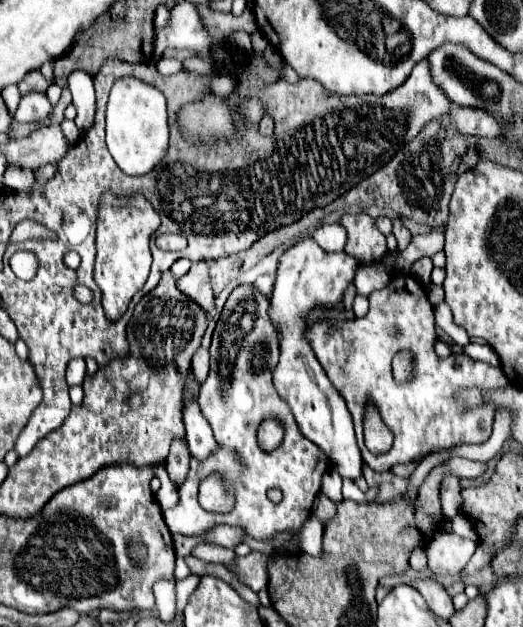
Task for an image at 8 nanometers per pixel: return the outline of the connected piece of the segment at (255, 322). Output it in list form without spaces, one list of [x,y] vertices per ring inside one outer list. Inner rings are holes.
[[[238,285],[230,293],[222,309],[210,345],[210,373],[204,385],[200,387],[200,397],[198,397],[202,413],[214,431],[214,439],[218,441],[220,451],[212,453],[204,461],[198,459],[190,461],[190,473],[186,481],[178,487],[178,503],[172,509],[162,511],[164,523],[168,525],[170,533],[204,535],[212,527],[228,523],[234,527],[242,527],[254,539],[264,541],[280,531],[300,529],[302,523],[312,513],[312,505],[316,495],[320,493],[322,475],[326,471],[324,465],[328,465],[330,459],[322,453],[322,449],[318,449],[314,443],[310,443],[306,437],[298,433],[290,407],[278,395],[272,383],[272,371],[278,365],[278,329],[270,321],[268,309],[270,309],[270,299],[250,285]],[[244,317],[250,317],[250,325],[246,325]],[[226,331],[248,331],[242,339],[240,349],[230,361],[226,361],[226,347],[222,345],[226,341],[222,339]],[[266,417],[278,417],[286,429],[282,445],[270,453],[262,451],[256,441],[258,425]],[[232,453],[234,455],[238,453],[244,471],[234,471]],[[214,473],[222,477],[224,485],[236,499],[236,507],[228,515],[208,513],[198,503],[200,481]],[[272,487],[280,487],[284,493],[284,499],[276,505],[266,497],[266,491]]]

